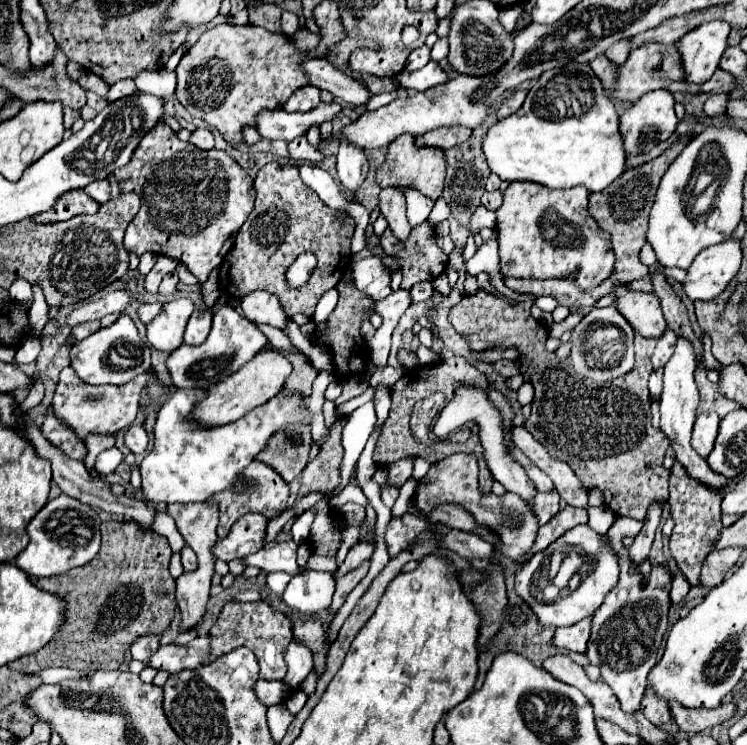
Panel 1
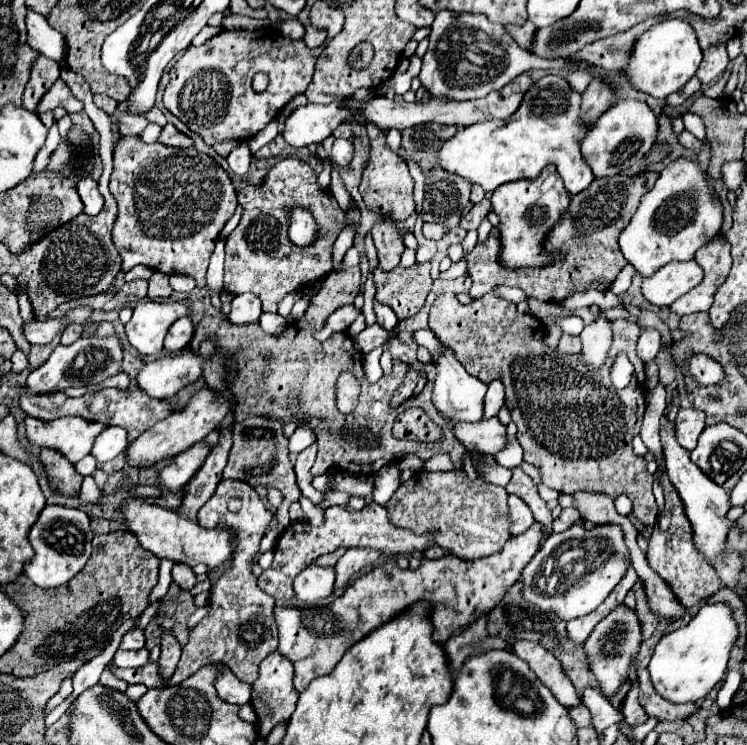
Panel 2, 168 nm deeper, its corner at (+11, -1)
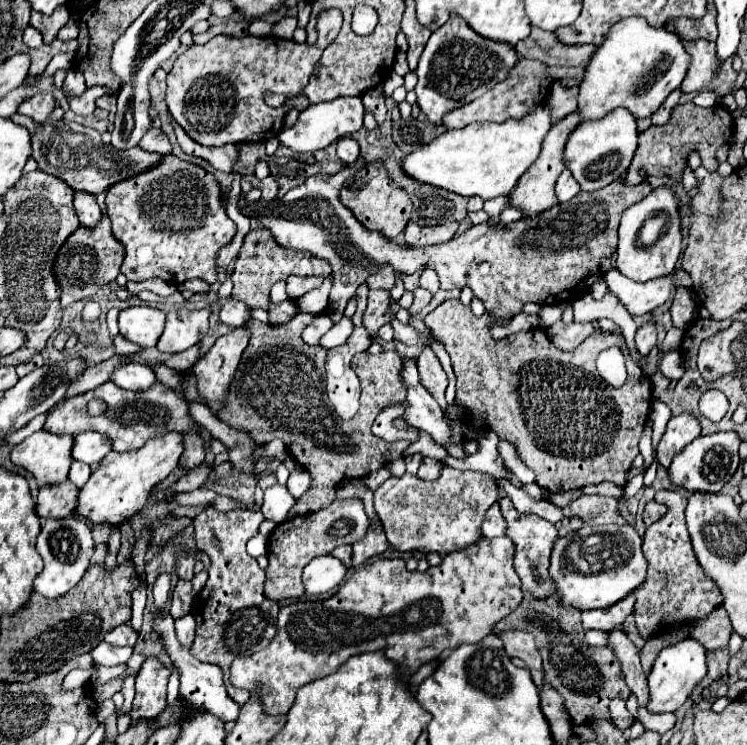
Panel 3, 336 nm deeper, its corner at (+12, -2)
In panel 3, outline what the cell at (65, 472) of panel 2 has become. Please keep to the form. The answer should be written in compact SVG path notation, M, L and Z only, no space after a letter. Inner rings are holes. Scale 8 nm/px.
M70 481L42 487L36 499L36 515L40 519L64 519L72 515L76 507L76 495L78 489Z

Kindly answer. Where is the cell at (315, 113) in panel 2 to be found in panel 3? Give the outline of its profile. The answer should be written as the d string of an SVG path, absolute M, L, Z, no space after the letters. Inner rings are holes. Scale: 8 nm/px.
M340 97L340 99L328 101L328 103L310 105L308 109L304 109L298 115L298 121L292 129L284 129L278 135L278 141L284 143L286 147L290 147L292 151L314 153L314 151L324 149L330 143L338 141L340 137L346 137L346 135L360 131L362 129L362 117L364 117L364 105L362 105L360 97Z

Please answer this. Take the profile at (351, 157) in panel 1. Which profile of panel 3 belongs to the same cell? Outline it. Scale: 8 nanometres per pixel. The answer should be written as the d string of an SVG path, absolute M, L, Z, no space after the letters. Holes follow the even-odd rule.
M352 137L338 139L338 157L342 163L346 163L346 165L354 163L358 159L358 155L360 155L360 145L356 139L352 139Z

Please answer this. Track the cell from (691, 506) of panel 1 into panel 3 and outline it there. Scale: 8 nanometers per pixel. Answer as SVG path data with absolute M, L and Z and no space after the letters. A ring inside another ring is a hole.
M676 489L658 491L654 499L658 503L668 505L668 513L660 521L650 525L644 533L642 549L648 559L648 577L644 585L634 591L636 595L634 619L642 639L650 639L672 627L686 625L686 621L704 619L724 601L716 583L708 579L708 575L702 571L700 563L694 557L692 543L686 531L686 521L684 521L684 509L686 509L684 495Z

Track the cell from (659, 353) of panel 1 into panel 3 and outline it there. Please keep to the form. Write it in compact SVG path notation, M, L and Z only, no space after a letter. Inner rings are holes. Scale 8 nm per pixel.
M648 321L636 331L636 347L640 355L648 355L654 345L656 345L656 327L652 321Z

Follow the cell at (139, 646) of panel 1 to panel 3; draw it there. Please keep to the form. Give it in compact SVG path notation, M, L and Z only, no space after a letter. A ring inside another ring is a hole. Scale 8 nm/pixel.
M122 623L120 627L114 627L108 635L104 635L104 641L116 647L132 647L136 639L138 639L138 633L128 623Z

